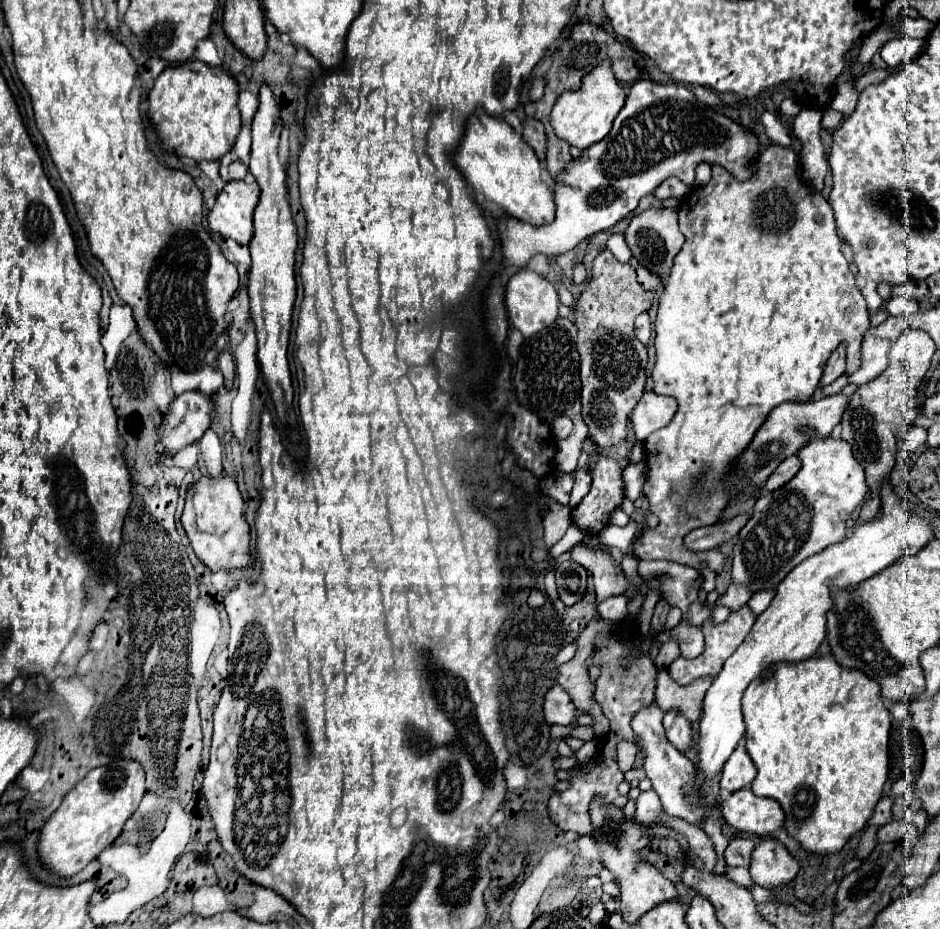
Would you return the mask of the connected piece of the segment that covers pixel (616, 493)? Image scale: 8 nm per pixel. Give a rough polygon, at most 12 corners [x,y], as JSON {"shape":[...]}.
{"shape":[[609,457],[591,467],[593,485],[571,511],[589,535],[609,525],[623,501],[621,467]]}

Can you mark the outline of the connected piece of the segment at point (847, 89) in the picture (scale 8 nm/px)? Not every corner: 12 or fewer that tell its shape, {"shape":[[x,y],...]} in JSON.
{"shape":[[853,83],[835,87],[829,107],[845,117],[855,111],[859,95]]}

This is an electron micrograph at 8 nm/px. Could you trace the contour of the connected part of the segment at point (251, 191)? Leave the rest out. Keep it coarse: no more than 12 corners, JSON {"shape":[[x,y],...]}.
{"shape":[[231,181],[209,229],[247,245],[259,185]]}

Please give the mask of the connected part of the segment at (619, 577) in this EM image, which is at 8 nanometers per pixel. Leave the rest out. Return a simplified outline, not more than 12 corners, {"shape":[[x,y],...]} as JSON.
{"shape":[[579,543],[573,561],[591,571],[597,603],[623,593],[629,579],[611,555]]}

